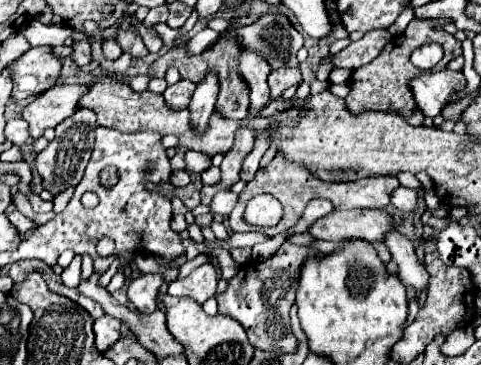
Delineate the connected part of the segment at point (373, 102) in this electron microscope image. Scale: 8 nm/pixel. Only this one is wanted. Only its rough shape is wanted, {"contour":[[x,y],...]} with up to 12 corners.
{"contour":[[412,19],[382,53],[352,71],[348,111],[402,111],[424,123],[410,81],[414,49],[440,43],[444,69],[462,55],[442,19]]}

